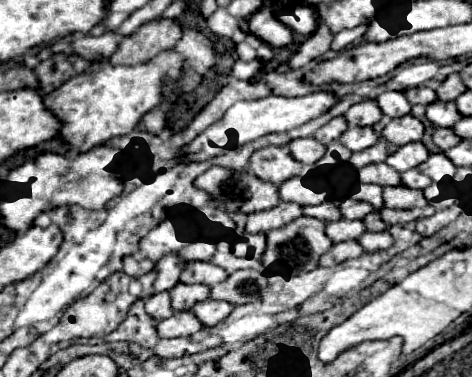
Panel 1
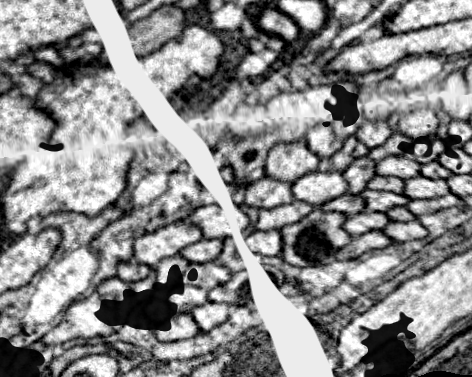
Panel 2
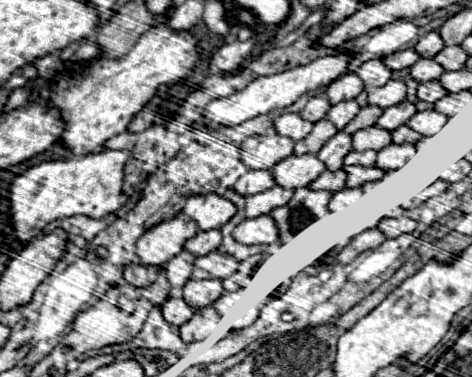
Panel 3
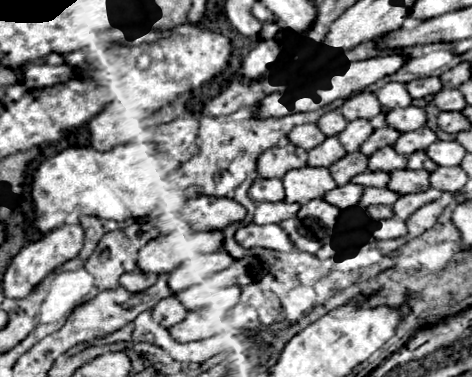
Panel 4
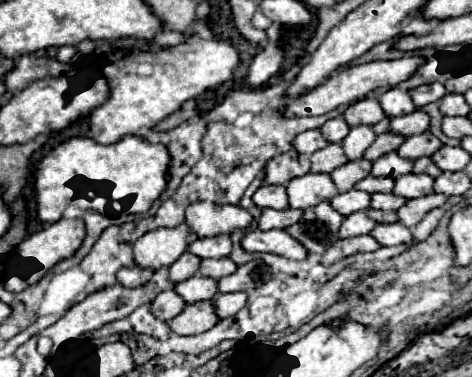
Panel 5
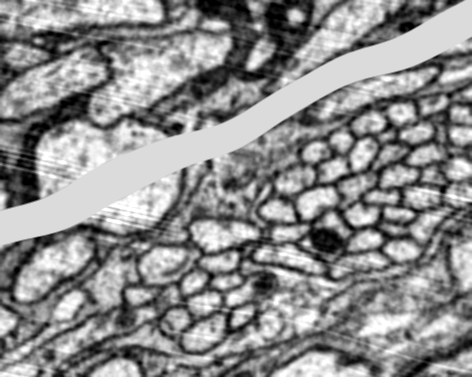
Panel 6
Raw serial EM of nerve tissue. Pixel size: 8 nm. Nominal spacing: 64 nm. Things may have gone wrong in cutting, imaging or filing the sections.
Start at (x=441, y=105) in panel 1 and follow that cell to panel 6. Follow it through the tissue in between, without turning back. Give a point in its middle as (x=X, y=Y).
(x=457, y=114)

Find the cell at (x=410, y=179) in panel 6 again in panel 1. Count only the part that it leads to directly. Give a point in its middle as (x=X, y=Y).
(x=381, y=174)

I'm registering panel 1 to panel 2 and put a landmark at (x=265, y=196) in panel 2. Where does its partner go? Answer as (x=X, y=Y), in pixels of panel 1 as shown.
(x=254, y=199)

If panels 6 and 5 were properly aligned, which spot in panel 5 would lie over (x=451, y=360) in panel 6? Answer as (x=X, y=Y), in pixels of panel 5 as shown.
(x=440, y=334)

